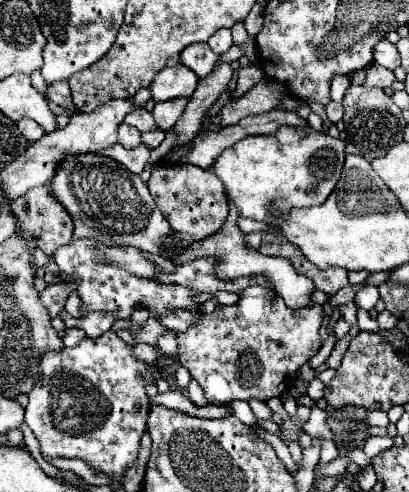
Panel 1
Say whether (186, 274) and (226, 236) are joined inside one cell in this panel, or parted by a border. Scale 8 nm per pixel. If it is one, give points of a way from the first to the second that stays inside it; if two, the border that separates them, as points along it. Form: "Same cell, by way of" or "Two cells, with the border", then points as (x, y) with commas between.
Two cells, with the border (176, 266), (195, 262), (200, 258), (213, 258), (214, 274), (217, 279), (233, 282), (238, 278), (263, 276), (266, 279), (266, 285)

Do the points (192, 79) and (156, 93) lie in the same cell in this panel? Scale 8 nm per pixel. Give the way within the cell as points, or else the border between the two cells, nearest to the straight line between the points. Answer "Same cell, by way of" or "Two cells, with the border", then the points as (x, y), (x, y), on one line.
Same cell, by way of (174, 91)

